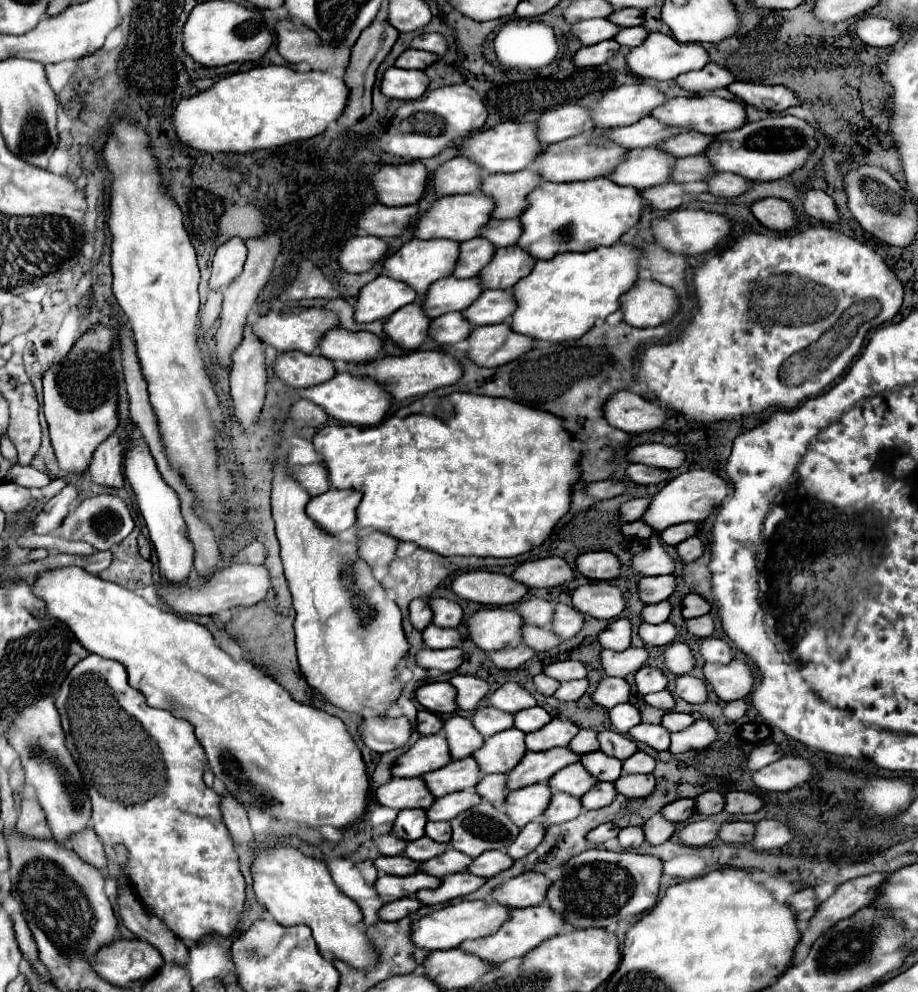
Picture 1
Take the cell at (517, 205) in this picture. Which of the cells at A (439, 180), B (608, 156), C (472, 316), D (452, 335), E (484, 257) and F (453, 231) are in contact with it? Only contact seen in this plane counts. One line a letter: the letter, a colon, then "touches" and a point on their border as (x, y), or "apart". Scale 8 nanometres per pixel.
A: touches (480, 182)
B: touches (538, 172)
C: apart
D: apart
E: apart
F: touches (491, 199)

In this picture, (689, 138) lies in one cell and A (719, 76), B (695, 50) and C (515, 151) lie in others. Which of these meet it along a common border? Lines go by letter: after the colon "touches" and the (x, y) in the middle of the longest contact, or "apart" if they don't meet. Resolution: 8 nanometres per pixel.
A: apart
B: apart
C: apart

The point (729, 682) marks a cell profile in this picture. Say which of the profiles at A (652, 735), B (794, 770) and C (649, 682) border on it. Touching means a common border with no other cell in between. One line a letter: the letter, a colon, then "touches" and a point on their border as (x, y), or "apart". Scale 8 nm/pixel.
A: apart
B: apart
C: apart

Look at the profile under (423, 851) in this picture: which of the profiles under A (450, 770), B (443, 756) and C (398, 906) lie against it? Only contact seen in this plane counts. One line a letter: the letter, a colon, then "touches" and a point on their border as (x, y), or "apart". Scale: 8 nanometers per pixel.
A: apart
B: apart
C: apart

